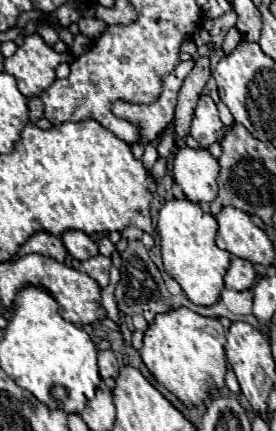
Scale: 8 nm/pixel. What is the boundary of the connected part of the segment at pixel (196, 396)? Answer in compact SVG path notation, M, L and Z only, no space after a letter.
M186 307L156 315L154 323L144 333L144 347L140 349L140 357L148 371L156 377L160 385L164 385L170 393L174 393L186 407L202 405L210 391L224 387L226 375L226 333L218 319L202 317Z

